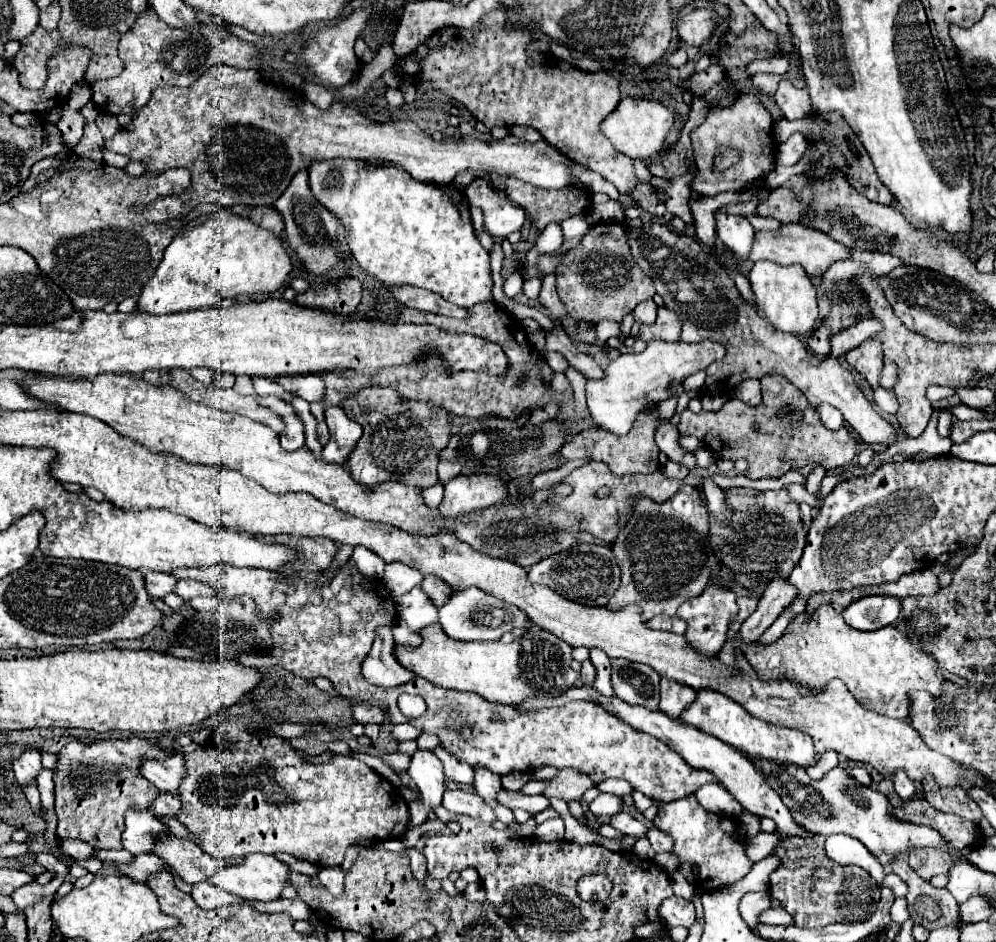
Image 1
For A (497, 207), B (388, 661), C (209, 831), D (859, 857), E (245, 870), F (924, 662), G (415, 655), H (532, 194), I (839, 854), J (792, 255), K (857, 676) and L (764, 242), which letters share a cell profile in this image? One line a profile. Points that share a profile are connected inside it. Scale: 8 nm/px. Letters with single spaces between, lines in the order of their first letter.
A
B
C
D I
E
F K
G
H
J L

